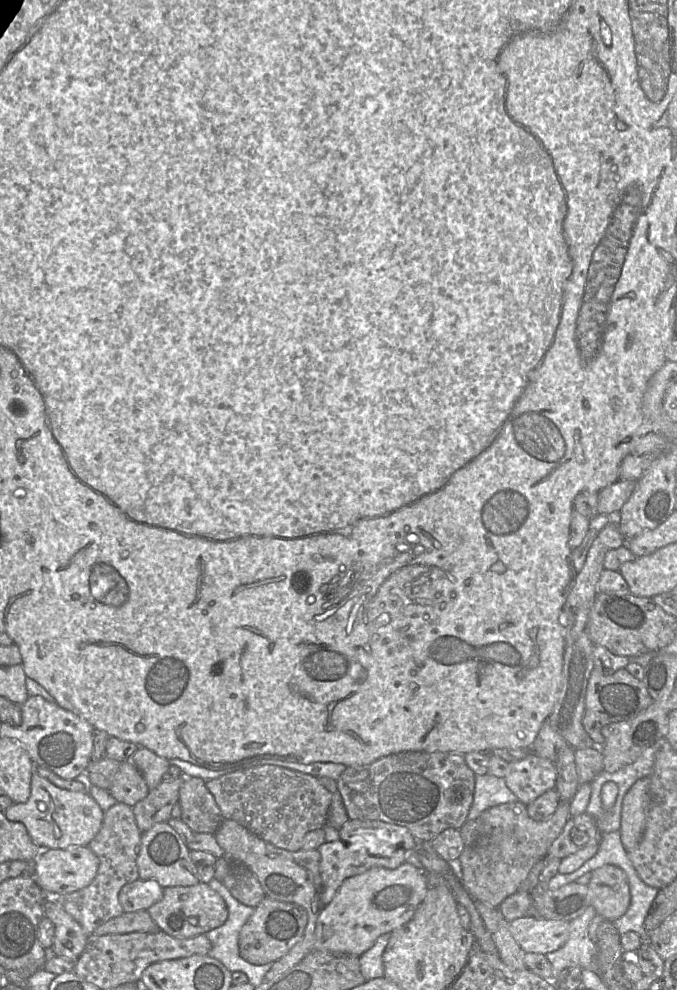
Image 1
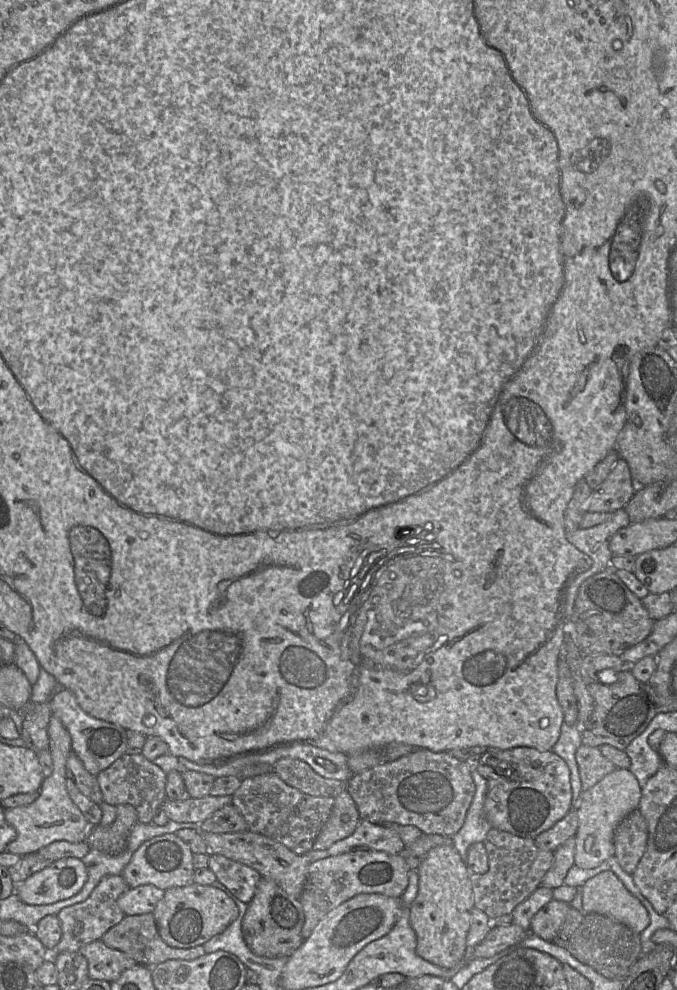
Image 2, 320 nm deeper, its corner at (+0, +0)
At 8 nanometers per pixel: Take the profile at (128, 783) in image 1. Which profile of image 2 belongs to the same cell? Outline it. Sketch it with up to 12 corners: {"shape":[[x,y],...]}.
{"shape":[[211,796],[173,801],[159,808],[169,820],[202,823],[232,804],[232,796]]}

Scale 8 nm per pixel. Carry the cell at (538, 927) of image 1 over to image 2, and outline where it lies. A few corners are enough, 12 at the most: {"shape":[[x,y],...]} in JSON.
{"shape":[[511,923],[492,926],[472,949],[489,958],[527,938],[530,931]]}

